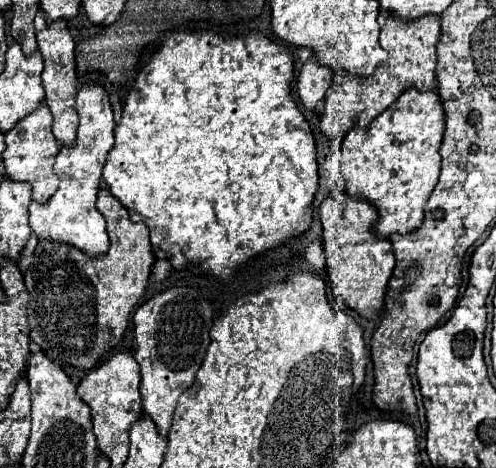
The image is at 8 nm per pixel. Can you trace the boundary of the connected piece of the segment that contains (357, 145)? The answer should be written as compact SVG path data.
M407 89L387 111L367 127L353 127L341 149L341 181L351 197L365 199L377 209L373 233L389 239L393 233L411 233L423 223L423 207L437 185L441 171L441 139L445 113L435 91Z

